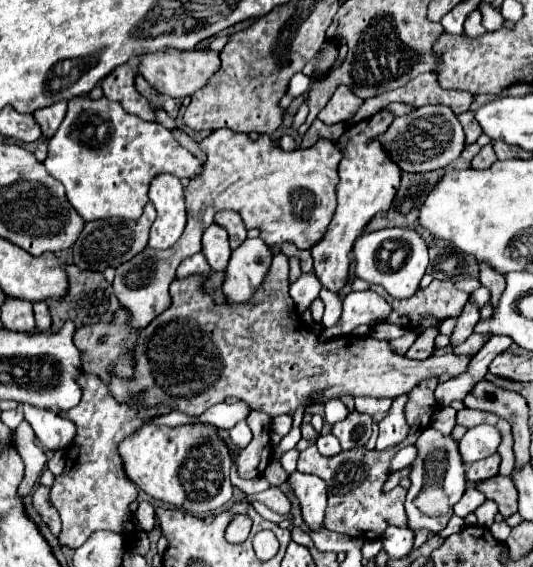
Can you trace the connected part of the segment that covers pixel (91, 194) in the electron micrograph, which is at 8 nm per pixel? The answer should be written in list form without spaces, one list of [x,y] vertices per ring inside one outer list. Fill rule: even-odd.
[[[74,97],[58,131],[48,139],[46,171],[66,187],[66,197],[84,221],[122,217],[138,219],[148,201],[148,185],[156,173],[174,173],[180,179],[198,175],[202,163],[184,149],[172,133],[156,123],[144,121],[106,97],[92,101]]]

